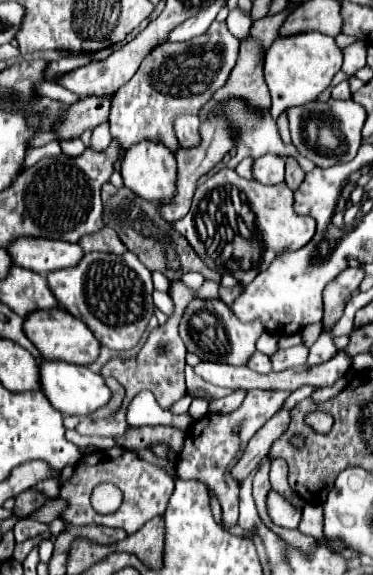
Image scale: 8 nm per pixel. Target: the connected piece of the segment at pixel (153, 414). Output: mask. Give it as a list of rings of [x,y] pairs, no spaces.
[[[141,391],[135,395],[135,399],[127,407],[127,425],[139,427],[139,425],[171,425],[187,431],[189,425],[189,413],[173,415],[167,409],[161,409],[155,401],[151,391]]]

